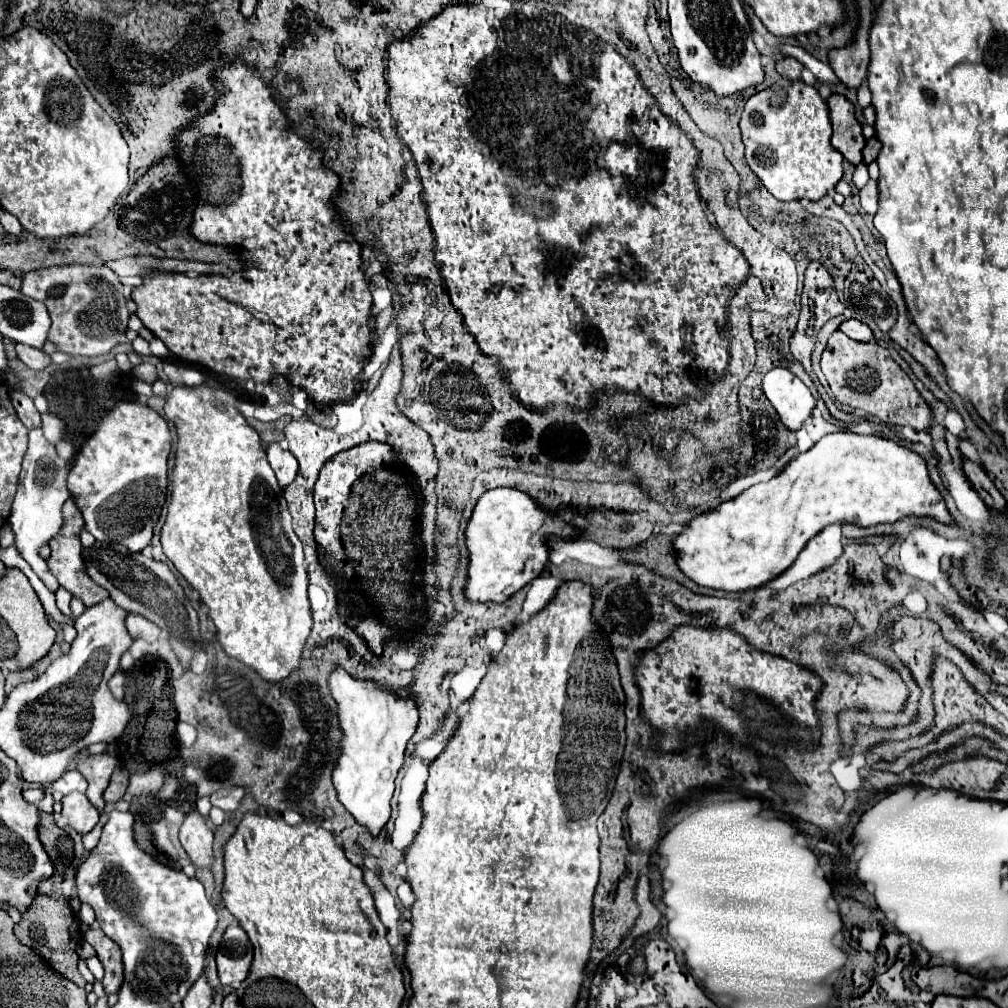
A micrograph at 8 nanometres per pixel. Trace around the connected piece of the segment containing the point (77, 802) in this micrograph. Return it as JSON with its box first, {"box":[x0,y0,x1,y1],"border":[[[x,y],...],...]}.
{"box":[61,792,99,834],"border":[[[71,792],[63,796],[63,810],[61,816],[69,820],[69,826],[75,828],[81,834],[87,834],[93,830],[93,826],[99,822],[99,812],[89,804],[85,794]]]}

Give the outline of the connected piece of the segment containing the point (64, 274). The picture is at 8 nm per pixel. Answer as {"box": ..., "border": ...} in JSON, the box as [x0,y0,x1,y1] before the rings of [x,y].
{"box":[21,266,129,356],"border":[[[51,266],[43,270],[33,270],[23,276],[21,290],[43,302],[51,314],[51,328],[47,340],[57,346],[57,350],[71,356],[99,356],[107,354],[115,344],[115,332],[125,332],[129,310],[125,306],[123,286],[115,272],[107,266]]]}

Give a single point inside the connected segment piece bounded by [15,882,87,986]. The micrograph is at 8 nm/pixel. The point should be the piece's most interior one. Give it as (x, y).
(47, 927)

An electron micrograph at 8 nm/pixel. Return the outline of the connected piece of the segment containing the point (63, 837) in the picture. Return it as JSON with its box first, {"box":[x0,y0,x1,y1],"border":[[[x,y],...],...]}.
{"box":[37,812,73,882],"border":[[[41,812],[37,832],[39,832],[39,840],[45,848],[45,852],[49,854],[49,858],[55,866],[55,874],[63,882],[65,868],[73,862],[73,840],[69,838],[69,834],[63,828],[59,828],[55,824],[53,816],[47,812]]]}

